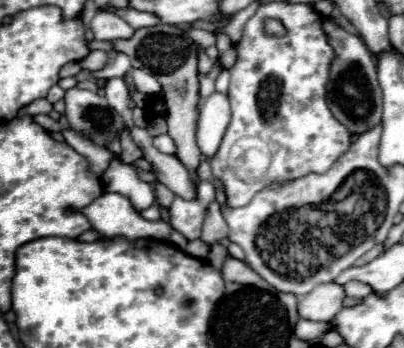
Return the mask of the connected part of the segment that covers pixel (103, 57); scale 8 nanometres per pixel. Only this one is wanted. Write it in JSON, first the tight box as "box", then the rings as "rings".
{"box":[81,50,107,70],"rings":[[[93,50],[87,58],[83,58],[81,62],[81,68],[83,70],[101,70],[105,64],[107,64],[107,54],[103,50]]]}

